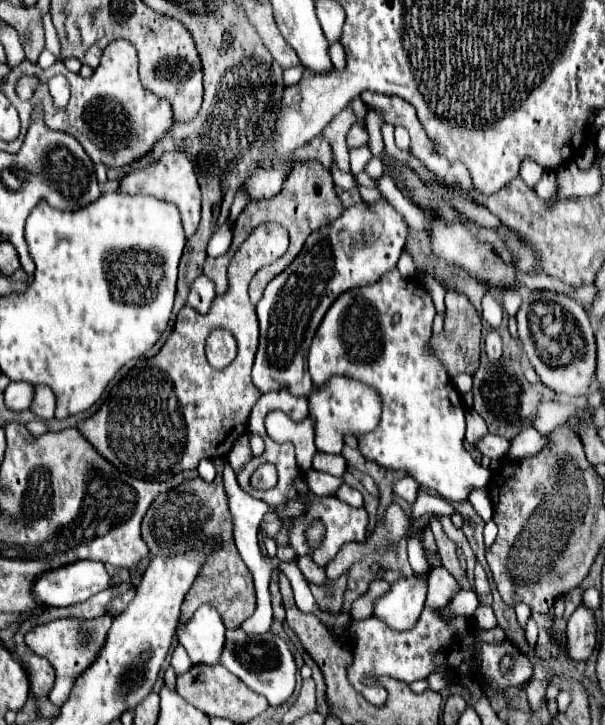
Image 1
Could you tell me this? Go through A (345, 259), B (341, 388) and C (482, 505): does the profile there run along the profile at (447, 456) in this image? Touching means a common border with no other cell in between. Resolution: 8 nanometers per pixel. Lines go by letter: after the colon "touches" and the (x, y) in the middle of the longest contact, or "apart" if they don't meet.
A: touches (315, 334)
B: touches (362, 382)
C: touches (473, 489)

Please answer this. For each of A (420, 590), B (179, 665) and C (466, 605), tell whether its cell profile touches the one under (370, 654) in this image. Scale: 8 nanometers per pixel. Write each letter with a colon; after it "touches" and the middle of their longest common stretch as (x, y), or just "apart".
A: touches (416, 619)
B: apart
C: touches (448, 605)

